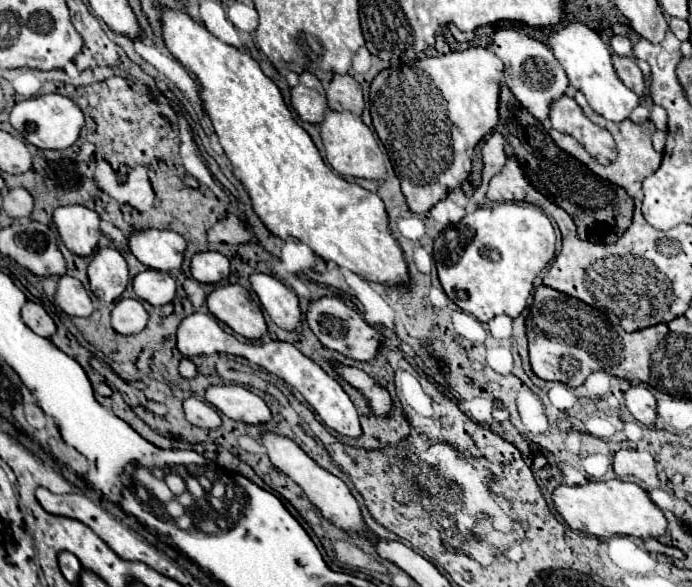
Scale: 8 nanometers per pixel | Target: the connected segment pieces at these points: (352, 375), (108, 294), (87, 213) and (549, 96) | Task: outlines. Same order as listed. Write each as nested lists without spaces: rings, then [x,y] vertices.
[[[336,360],[332,362],[332,368],[334,368],[334,372],[338,376],[342,376],[352,388],[356,388],[366,398],[366,402],[368,402],[368,406],[370,406],[374,416],[378,416],[378,418],[390,416],[390,412],[392,412],[392,396],[370,374],[366,374],[360,368],[352,368],[352,366],[340,364]]]
[[[104,248],[92,258],[88,266],[88,278],[94,296],[106,304],[118,300],[130,280],[126,260],[116,248]]]
[[[64,206],[54,212],[54,224],[66,248],[78,256],[92,256],[102,236],[100,216],[84,206]]]
[[[514,28],[498,30],[494,34],[492,50],[504,62],[504,78],[506,78],[506,84],[512,90],[512,94],[534,118],[544,122],[546,104],[550,104],[550,100],[558,100],[558,96],[562,96],[568,88],[568,76],[566,76],[564,68],[560,66],[560,62],[554,58],[552,50],[546,44],[542,44]]]

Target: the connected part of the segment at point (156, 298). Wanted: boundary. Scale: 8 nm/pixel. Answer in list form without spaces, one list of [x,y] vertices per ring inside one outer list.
[[[144,270],[132,280],[134,294],[152,306],[164,306],[176,296],[176,280],[168,272]]]

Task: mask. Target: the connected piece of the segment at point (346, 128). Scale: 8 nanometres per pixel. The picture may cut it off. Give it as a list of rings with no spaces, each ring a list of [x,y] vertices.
[[[326,110],[324,120],[320,122],[320,136],[322,136],[324,148],[326,148],[326,160],[338,174],[352,176],[352,178],[366,178],[366,180],[386,178],[384,154],[378,146],[376,136],[360,120],[360,116],[354,116],[352,112],[346,112],[346,110],[342,110],[342,112]]]

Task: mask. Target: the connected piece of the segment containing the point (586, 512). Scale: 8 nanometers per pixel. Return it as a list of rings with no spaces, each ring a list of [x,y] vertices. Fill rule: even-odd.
[[[604,480],[604,482],[588,482],[582,486],[560,484],[552,492],[556,512],[566,520],[572,530],[592,534],[598,538],[610,538],[614,534],[626,534],[636,538],[662,536],[666,534],[668,522],[662,510],[650,500],[648,492],[634,482],[622,480]]]

